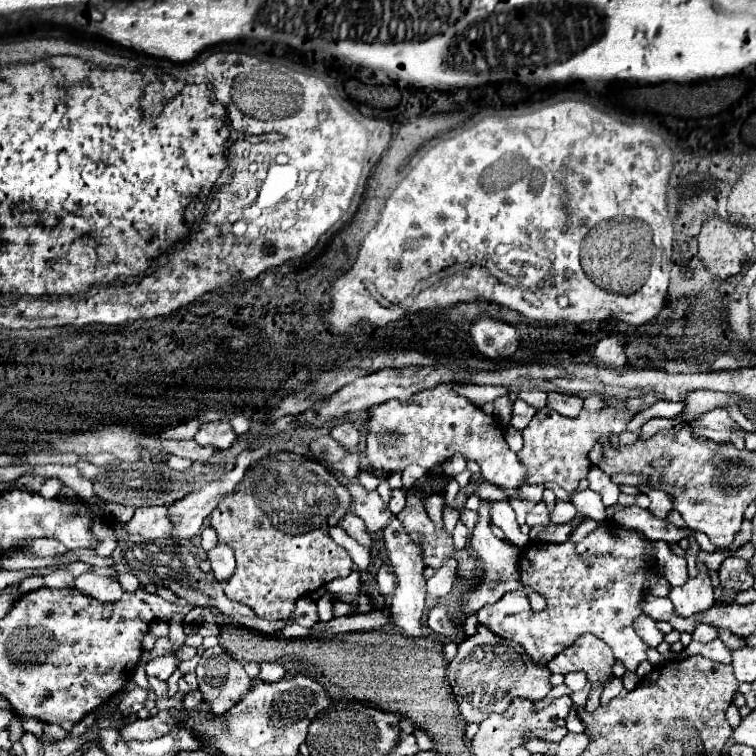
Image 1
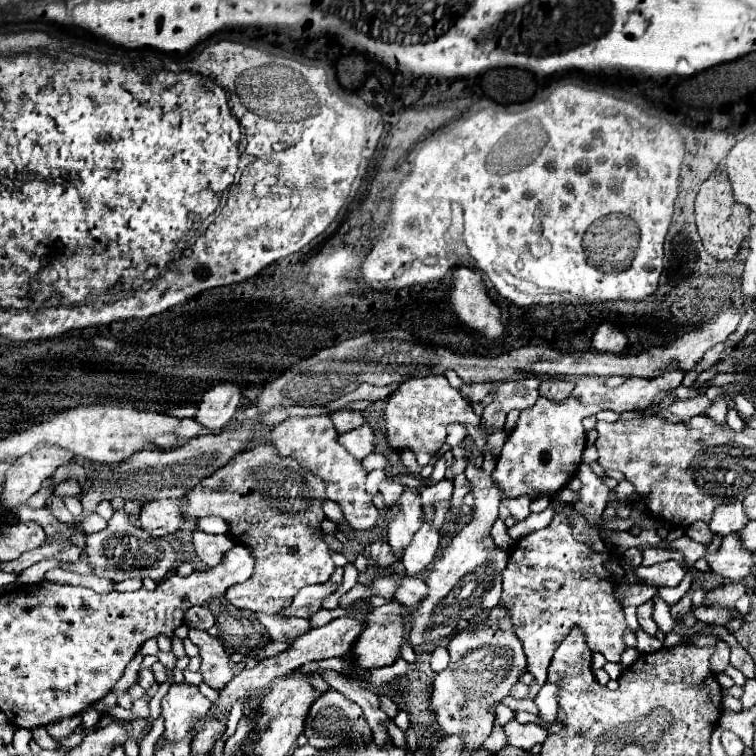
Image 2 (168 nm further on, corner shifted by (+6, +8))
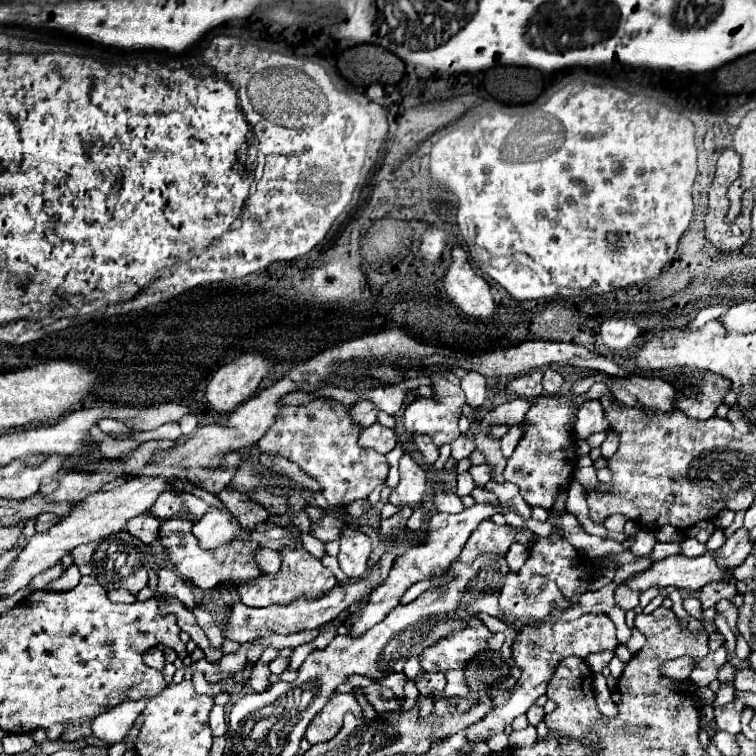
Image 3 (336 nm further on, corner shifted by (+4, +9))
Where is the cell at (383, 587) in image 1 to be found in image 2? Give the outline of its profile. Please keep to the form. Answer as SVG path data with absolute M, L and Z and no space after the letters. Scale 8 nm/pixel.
M373 541L369 551L371 551L371 559L381 569L387 569L397 561L397 557L393 557L393 551L389 549L389 545L385 541Z

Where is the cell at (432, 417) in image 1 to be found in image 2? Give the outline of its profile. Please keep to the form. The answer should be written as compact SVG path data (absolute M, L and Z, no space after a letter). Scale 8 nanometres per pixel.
M427 375L423 379L407 379L403 381L389 397L383 409L383 421L385 421L385 441L393 451L413 451L419 465L427 465L431 455L439 451L445 443L447 431L445 427L449 423L459 423L465 427L467 437L473 439L475 447L485 455L487 445L487 433L481 425L481 417L475 415L471 409L471 403L461 397L457 389L453 389L445 375Z

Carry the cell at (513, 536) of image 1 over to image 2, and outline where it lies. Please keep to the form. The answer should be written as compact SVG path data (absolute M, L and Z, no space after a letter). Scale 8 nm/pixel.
M669 371L655 379L643 377L627 377L627 381L617 389L607 389L601 377L581 377L575 385L575 391L563 403L553 403L545 397L539 397L537 405L523 409L517 421L517 427L511 431L509 439L503 445L497 467L493 471L493 479L503 491L505 499L513 499L519 495L551 495L549 491L563 489L577 467L581 465L581 453L587 445L585 429L581 421L585 417L597 415L599 411L631 411L645 409L653 403L655 395L661 391L669 391L681 385L683 373Z

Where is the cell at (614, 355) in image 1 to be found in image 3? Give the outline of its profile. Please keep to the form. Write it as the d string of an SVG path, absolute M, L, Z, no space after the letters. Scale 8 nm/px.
M607 318L601 324L601 340L611 350L625 350L639 334L641 328L631 318Z

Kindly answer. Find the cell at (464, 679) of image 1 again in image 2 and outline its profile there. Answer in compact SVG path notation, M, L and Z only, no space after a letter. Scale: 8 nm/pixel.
M497 605L487 613L489 621L473 621L473 631L457 631L451 637L447 645L451 661L447 669L437 673L433 681L431 707L437 713L441 731L445 735L461 735L465 747L469 749L479 749L481 741L489 737L489 707L507 697L511 693L511 687L527 671L521 643L517 641L517 637L513 637L513 633L509 633L509 629L501 629L501 617L505 617L505 609Z

